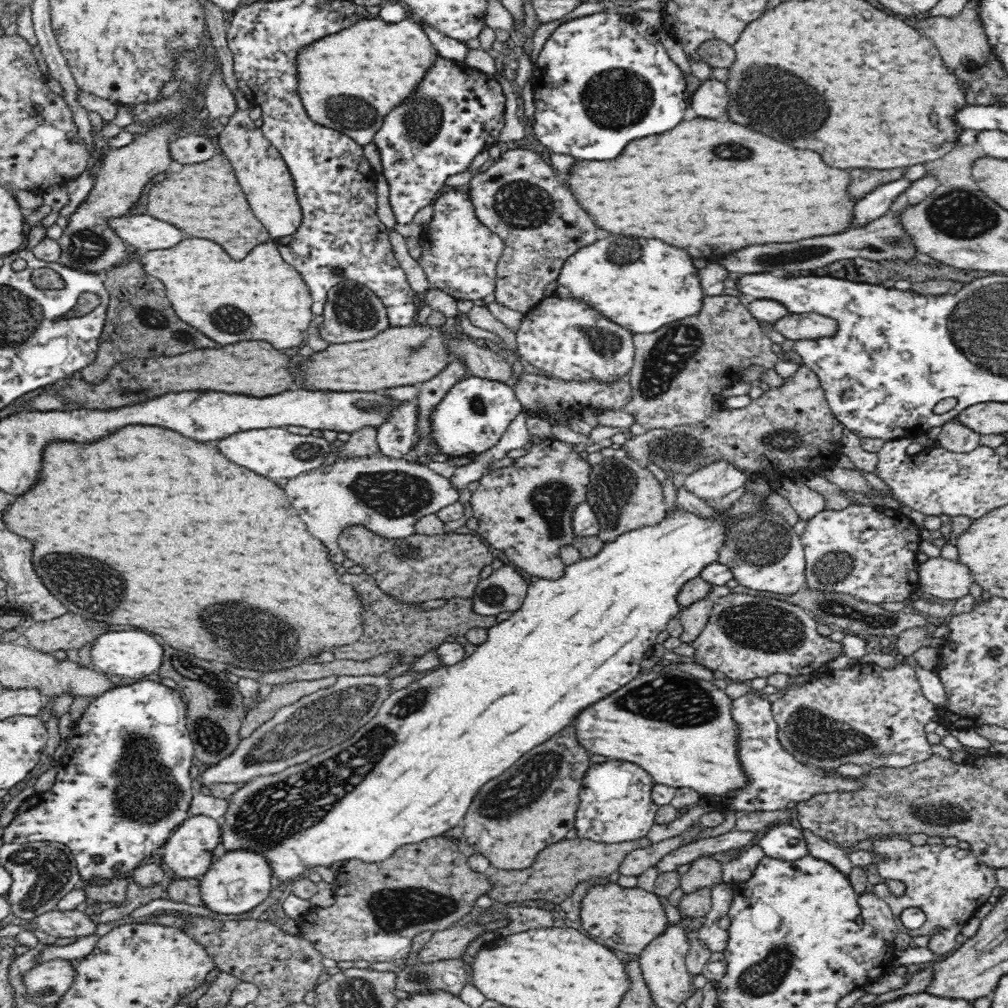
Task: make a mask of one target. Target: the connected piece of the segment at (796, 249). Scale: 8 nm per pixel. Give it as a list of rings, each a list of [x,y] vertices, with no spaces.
[[[928,164],[925,166],[926,174],[917,180],[909,182],[909,185],[895,198],[890,211],[886,215],[880,216],[874,222],[868,222],[862,228],[850,228],[846,232],[838,234],[828,234],[828,236],[818,236],[818,238],[806,238],[800,242],[790,242],[790,244],[764,244],[764,246],[750,246],[744,250],[738,250],[734,254],[728,254],[722,264],[730,272],[738,272],[736,275],[772,273],[776,277],[784,277],[788,273],[800,270],[814,271],[815,268],[824,267],[840,259],[862,257],[872,261],[878,259],[904,259],[913,263],[912,254],[915,253],[913,244],[909,236],[903,232],[898,224],[897,212],[906,205],[913,205],[923,201],[926,196],[936,190],[940,185],[938,177],[934,175],[934,170]]]

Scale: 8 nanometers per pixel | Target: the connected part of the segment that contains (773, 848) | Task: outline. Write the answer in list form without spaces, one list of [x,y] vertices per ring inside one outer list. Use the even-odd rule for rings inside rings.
[[[786,823],[774,824],[758,840],[766,855],[791,861],[808,855],[802,833]]]

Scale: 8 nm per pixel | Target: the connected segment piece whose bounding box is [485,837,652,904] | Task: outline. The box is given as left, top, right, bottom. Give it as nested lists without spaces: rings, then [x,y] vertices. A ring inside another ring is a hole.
[[[646,837],[635,841],[620,842],[620,844],[605,844],[592,840],[575,838],[562,839],[536,854],[533,863],[522,870],[492,869],[487,874],[488,883],[492,885],[490,892],[485,895],[492,902],[523,903],[527,900],[548,900],[559,904],[570,896],[580,882],[590,879],[598,881],[610,876],[614,870],[618,870],[620,864],[629,852],[637,848],[644,848],[652,844]]]

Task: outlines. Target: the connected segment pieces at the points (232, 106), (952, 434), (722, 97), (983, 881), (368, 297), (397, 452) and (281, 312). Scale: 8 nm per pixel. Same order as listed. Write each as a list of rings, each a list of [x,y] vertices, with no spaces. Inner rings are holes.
[[[223,73],[212,75],[205,96],[205,108],[210,116],[220,118],[236,114],[238,105],[234,94],[231,94],[230,88],[223,81]]]
[[[957,420],[946,422],[941,426],[941,433],[937,437],[937,446],[948,452],[968,454],[976,450],[980,444],[980,435],[962,426]]]
[[[708,78],[700,84],[690,98],[690,108],[696,116],[706,118],[725,118],[723,110],[727,105],[728,95],[722,81]]]
[[[898,839],[874,840],[874,863],[872,870],[882,879],[872,888],[878,898],[881,898],[892,911],[895,925],[900,932],[906,932],[911,937],[927,935],[936,926],[943,926],[945,931],[941,935],[929,938],[926,948],[931,950],[934,958],[947,955],[956,948],[956,936],[974,913],[992,895],[993,888],[997,886],[995,868],[986,866],[984,862],[970,850],[959,849],[956,846],[928,845],[913,846],[909,841]],[[878,854],[887,854],[888,861],[881,862]],[[895,880],[904,884],[904,892],[899,896],[892,893],[887,882]],[[915,906],[920,908],[926,916],[923,925],[915,930],[906,929],[899,920],[900,913],[905,908]]]
[[[342,279],[339,284],[336,284],[336,286],[329,291],[323,308],[323,316],[324,322],[322,322],[322,325],[320,326],[320,337],[329,343],[334,344],[362,342],[362,340],[374,338],[374,336],[378,335],[380,332],[384,332],[384,330],[391,327],[384,303],[380,301],[368,287],[346,279]]]
[[[417,400],[400,402],[390,420],[376,430],[379,455],[404,459],[412,452],[417,431],[417,404]]]
[[[188,238],[166,250],[142,253],[145,270],[164,285],[177,317],[218,344],[264,340],[278,348],[298,346],[312,320],[312,298],[294,267],[284,262],[272,240],[254,246],[244,260],[230,260],[224,250],[204,238]]]

